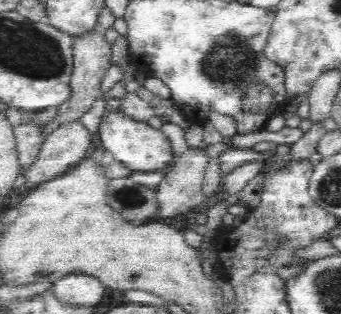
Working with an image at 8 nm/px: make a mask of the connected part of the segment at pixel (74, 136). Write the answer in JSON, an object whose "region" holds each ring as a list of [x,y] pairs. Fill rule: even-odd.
{"region":[[[80,121],[69,122],[50,131],[49,134],[45,136],[38,160],[25,170],[27,186],[36,187],[45,181],[54,179],[55,176],[67,172],[67,170],[70,170],[71,166],[77,164],[80,159],[86,159],[95,144],[95,137],[89,135],[89,131],[87,131]]]}

